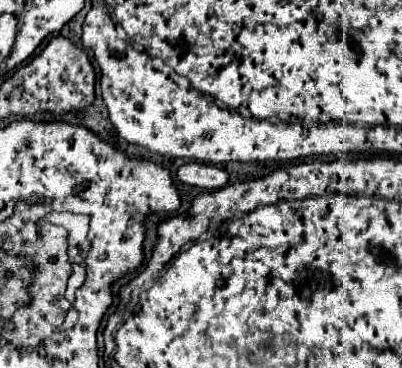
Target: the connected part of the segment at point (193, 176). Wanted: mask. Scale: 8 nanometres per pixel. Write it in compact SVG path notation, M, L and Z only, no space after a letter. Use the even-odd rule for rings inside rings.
M185 163L177 171L177 179L185 185L193 185L201 189L221 189L227 183L227 171L217 165Z

